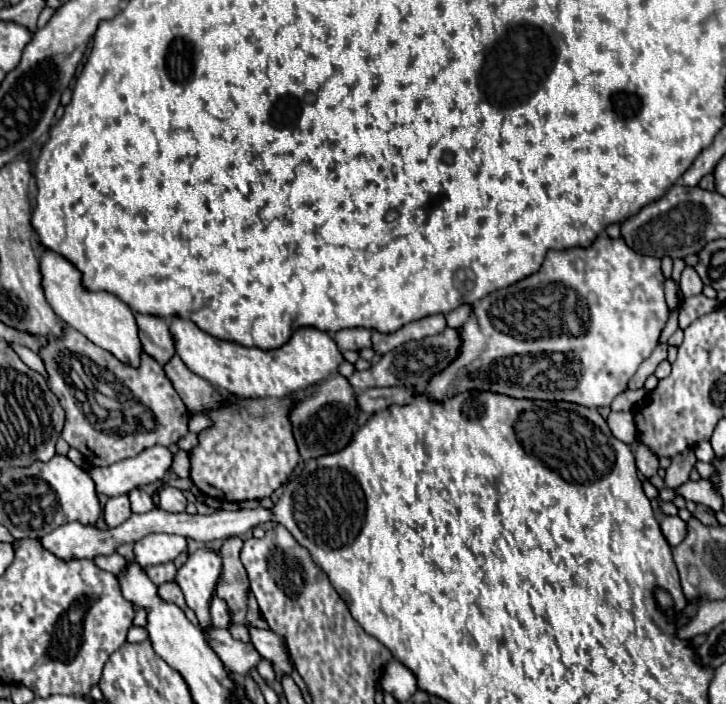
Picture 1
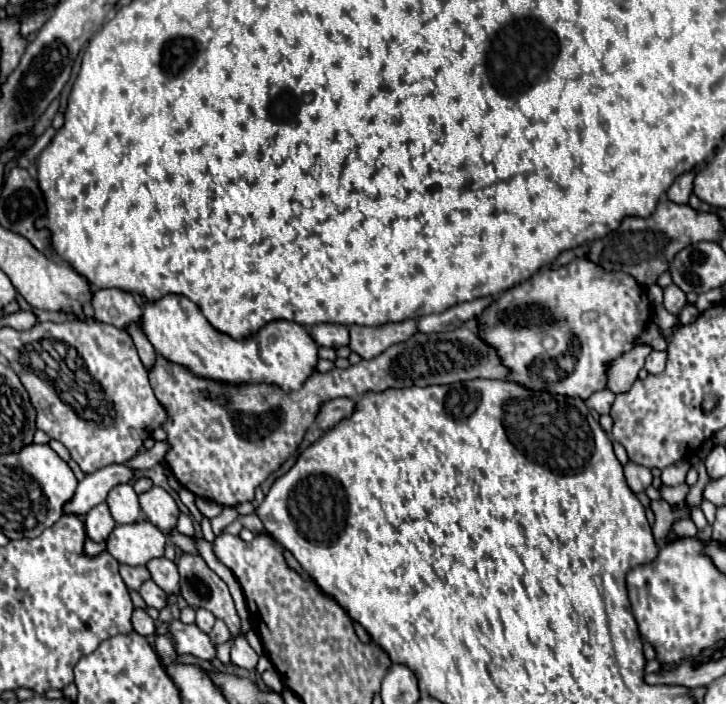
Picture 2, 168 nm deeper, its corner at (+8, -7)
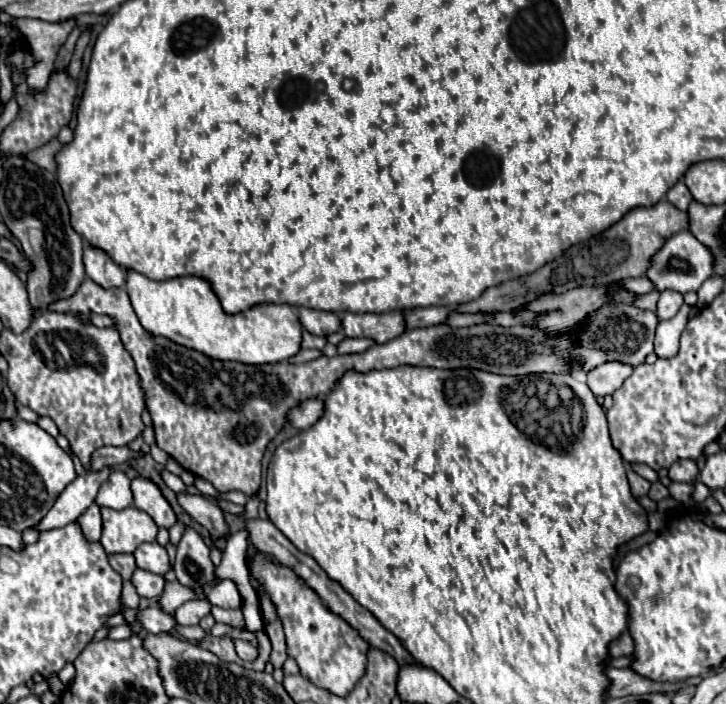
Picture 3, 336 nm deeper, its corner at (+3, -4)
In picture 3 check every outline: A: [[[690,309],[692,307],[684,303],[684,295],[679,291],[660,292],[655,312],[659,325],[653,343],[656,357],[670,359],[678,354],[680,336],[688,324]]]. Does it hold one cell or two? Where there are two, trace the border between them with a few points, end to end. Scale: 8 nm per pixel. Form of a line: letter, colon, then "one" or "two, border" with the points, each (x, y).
A: two, border (684, 303), (671, 318), (659, 320)

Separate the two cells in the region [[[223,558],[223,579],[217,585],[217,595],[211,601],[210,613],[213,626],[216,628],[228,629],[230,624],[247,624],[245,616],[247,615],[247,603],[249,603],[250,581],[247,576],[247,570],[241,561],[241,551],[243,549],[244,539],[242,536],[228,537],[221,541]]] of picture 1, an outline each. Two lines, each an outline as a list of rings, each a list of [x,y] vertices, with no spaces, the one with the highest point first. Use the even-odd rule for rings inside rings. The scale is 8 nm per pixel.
[[[242,536],[228,537],[221,541],[223,558],[223,579],[217,585],[217,597],[225,599],[231,608],[231,624],[247,624],[247,603],[249,603],[250,581],[241,561],[244,539]]]
[[[214,597],[210,605],[211,620],[216,628],[228,629],[231,624],[231,608],[225,599]]]

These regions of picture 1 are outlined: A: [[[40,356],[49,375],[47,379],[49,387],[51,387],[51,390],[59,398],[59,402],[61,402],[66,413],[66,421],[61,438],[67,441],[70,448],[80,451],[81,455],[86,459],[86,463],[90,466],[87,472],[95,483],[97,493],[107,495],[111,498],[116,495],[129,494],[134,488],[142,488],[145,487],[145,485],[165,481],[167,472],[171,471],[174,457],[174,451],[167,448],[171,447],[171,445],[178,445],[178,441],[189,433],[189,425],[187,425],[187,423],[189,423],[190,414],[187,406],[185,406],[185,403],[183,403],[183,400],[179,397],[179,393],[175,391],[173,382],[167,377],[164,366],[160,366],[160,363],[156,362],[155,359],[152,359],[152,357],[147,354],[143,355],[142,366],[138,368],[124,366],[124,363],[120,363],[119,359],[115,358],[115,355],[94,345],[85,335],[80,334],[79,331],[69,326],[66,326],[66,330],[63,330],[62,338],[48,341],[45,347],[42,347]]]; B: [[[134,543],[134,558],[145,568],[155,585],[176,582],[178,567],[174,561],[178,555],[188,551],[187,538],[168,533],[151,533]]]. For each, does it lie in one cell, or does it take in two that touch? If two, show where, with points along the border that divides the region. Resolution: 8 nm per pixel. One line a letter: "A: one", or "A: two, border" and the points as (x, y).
A: two, border (167, 447), (153, 445), (141, 450), (134, 456), (123, 458), (110, 465), (90, 466)
B: two, border (173, 562), (164, 562), (145, 568)

